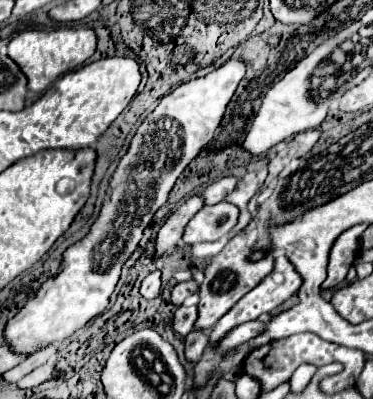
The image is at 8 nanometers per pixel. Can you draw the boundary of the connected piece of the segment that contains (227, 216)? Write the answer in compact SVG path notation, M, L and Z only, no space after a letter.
M227 201L217 205L205 205L185 227L183 241L193 245L199 241L219 241L237 225L239 209Z

